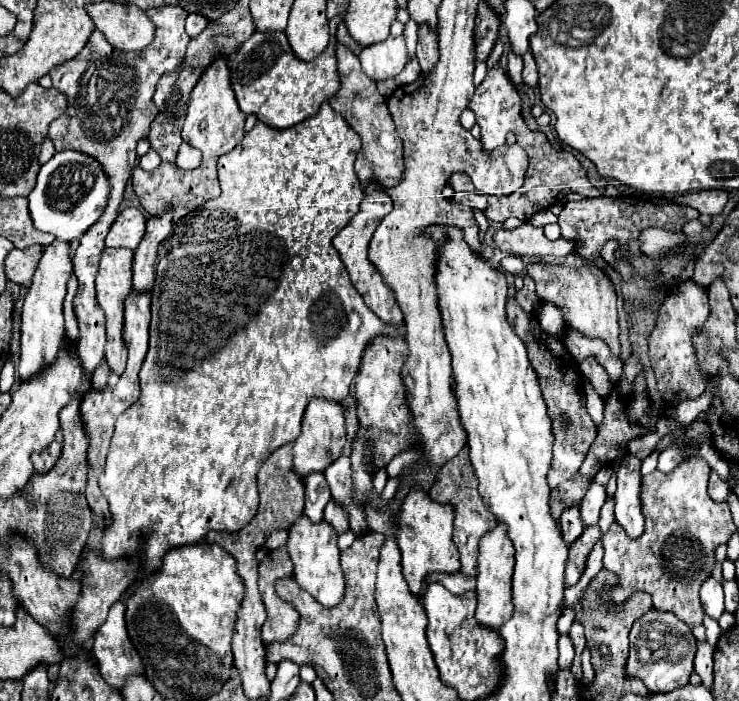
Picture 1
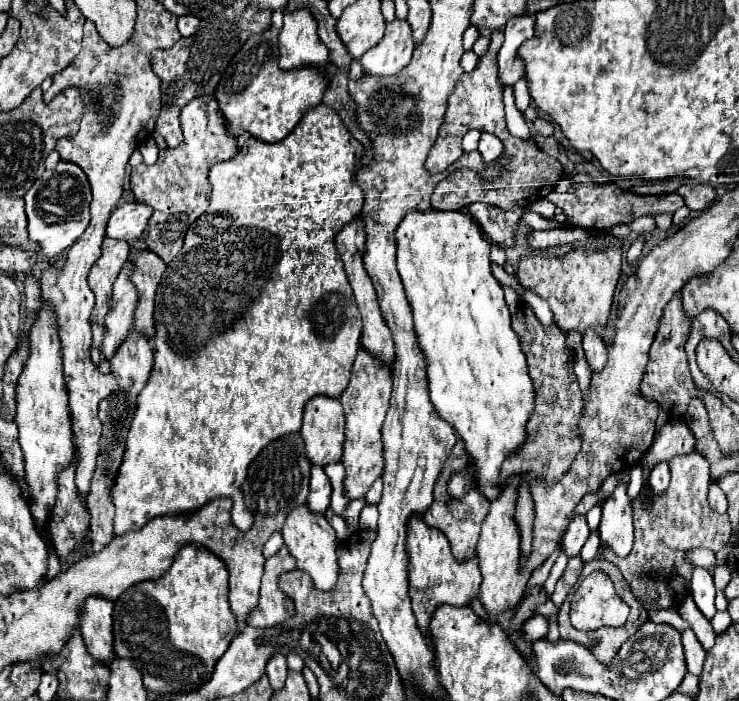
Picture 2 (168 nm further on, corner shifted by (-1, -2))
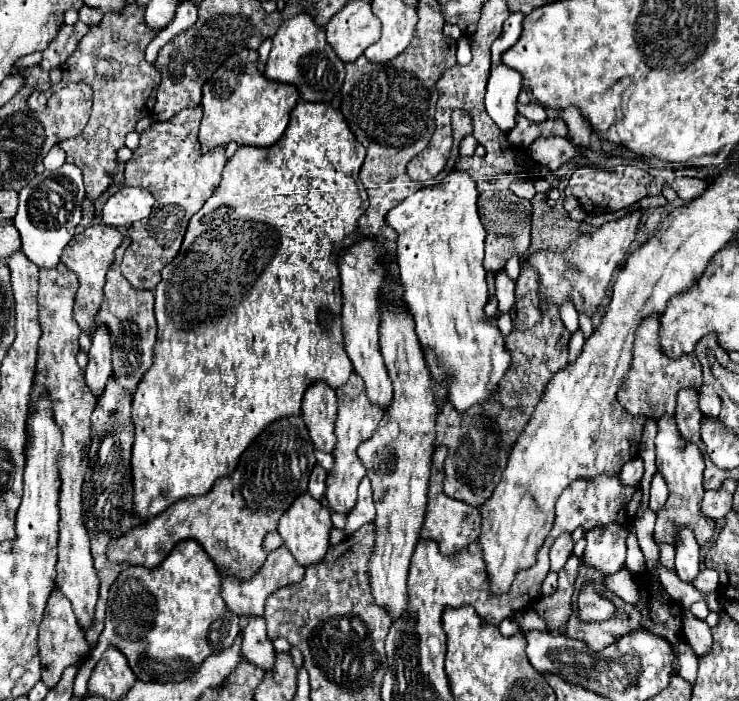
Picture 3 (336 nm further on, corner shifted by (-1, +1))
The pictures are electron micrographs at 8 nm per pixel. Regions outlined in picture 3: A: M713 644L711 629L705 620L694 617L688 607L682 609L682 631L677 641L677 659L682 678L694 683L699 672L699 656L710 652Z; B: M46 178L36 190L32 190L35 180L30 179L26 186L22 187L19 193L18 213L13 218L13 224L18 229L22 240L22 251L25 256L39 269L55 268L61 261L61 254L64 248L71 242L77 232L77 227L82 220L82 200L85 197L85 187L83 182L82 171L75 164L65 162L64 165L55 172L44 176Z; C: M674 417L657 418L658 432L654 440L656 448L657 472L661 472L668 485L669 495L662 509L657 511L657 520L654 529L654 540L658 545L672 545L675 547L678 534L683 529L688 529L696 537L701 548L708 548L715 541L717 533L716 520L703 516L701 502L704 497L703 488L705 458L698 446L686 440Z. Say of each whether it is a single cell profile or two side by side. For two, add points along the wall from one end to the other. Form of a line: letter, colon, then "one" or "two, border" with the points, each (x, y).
A: two, border (682, 632), (682, 635), (698, 656)
B: one
C: one

